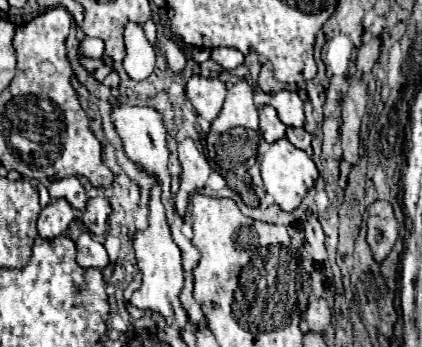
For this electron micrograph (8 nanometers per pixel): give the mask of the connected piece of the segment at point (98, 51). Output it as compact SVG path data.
M84 37L78 51L84 55L84 57L90 57L90 59L100 59L102 57L102 51L104 51L104 43L100 39L94 39L94 37Z

